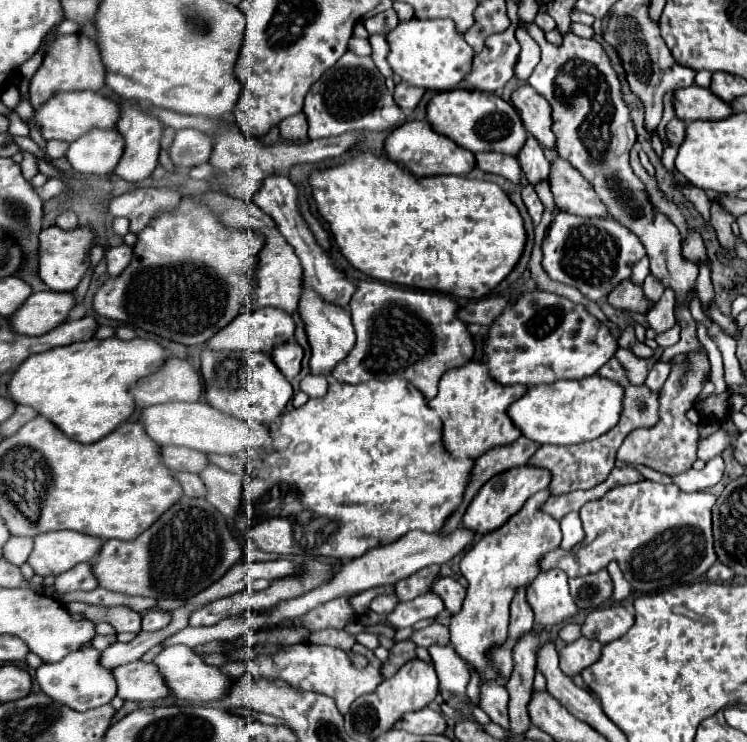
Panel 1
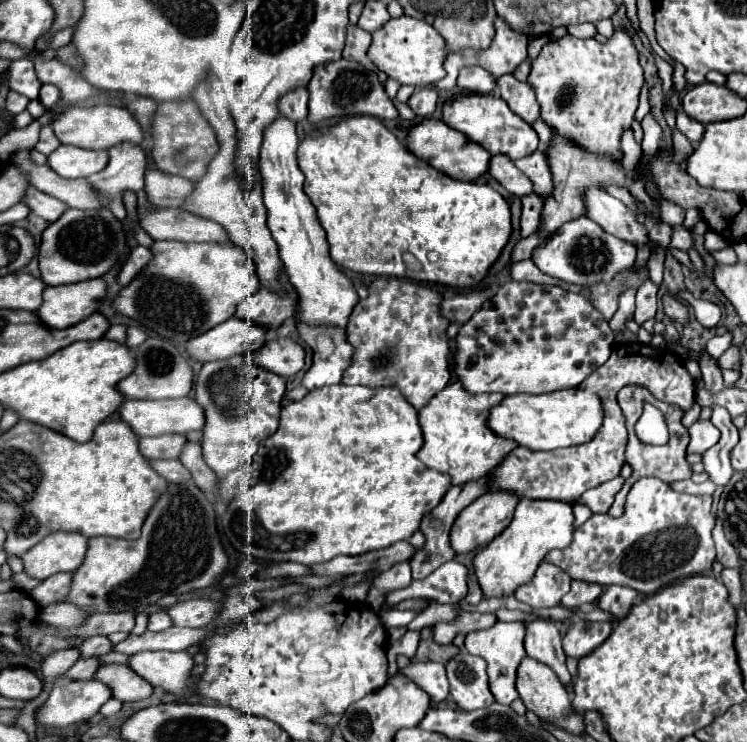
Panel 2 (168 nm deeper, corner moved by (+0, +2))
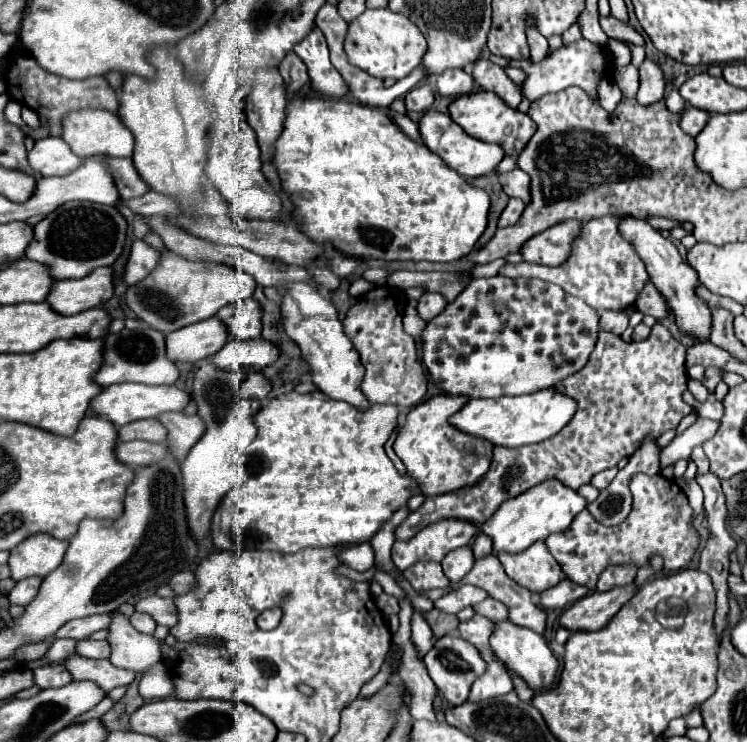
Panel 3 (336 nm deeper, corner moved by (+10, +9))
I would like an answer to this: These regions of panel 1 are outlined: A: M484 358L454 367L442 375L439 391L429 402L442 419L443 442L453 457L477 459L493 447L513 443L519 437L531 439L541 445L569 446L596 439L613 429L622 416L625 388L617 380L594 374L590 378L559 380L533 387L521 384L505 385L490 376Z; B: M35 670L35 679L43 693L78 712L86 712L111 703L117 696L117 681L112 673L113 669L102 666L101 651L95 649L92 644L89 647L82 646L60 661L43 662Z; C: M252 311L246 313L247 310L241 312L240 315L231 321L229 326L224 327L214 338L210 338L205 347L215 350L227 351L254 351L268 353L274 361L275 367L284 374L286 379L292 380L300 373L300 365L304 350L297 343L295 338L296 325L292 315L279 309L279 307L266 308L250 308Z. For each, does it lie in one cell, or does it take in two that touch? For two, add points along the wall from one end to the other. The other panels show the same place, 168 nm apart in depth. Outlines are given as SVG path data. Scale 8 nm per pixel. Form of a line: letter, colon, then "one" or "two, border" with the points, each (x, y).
A: two, border (529, 387), (507, 411), (509, 418), (522, 435)
B: one
C: two, border (293, 339), (280, 343), (269, 354)

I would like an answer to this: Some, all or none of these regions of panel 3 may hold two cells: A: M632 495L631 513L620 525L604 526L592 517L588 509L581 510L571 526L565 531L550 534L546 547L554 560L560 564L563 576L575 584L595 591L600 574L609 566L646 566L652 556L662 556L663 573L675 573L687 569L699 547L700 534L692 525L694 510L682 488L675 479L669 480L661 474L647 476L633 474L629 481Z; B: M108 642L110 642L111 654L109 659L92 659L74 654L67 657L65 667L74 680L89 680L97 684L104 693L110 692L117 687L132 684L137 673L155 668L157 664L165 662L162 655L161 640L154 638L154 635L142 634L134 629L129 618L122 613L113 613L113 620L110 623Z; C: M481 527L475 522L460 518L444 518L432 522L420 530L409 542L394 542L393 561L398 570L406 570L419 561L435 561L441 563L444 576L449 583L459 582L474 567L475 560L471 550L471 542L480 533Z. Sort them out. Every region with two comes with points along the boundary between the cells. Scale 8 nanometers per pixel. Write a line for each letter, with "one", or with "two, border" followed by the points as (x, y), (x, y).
A: one
B: two, border (109, 658), (114, 665), (131, 669), (136, 673)
C: two, border (470, 545), (463, 545), (460, 548), (452, 549), (441, 562)

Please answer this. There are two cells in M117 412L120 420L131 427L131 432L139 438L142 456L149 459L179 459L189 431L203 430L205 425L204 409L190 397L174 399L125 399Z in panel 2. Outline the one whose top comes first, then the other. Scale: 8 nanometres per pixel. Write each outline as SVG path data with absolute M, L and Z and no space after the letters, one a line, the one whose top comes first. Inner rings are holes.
M190 397L174 399L125 399L119 405L117 412L120 413L120 420L131 427L131 432L138 438L154 437L155 435L182 434L187 435L189 431L203 430L205 425L204 409Z
M172 433L139 438L139 448L142 456L149 459L179 459L186 436Z

